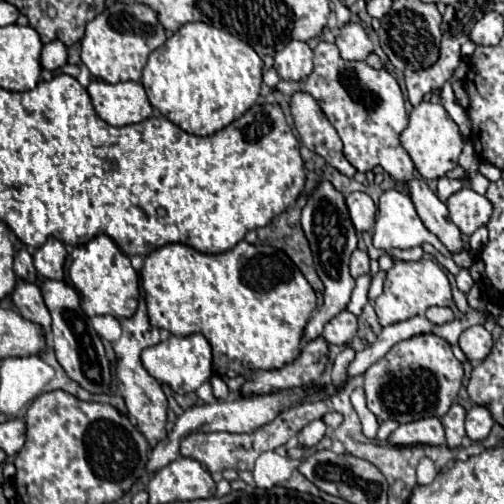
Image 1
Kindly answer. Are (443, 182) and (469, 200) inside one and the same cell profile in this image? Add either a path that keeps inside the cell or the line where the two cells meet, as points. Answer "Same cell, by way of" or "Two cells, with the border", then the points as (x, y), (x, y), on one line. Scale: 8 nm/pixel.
Two cells, with the border (445, 202), (450, 198), (450, 195), (453, 195), (454, 193), (456, 193), (456, 191), (462, 190), (466, 185)

